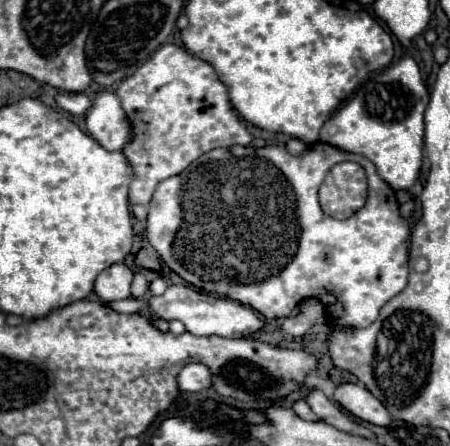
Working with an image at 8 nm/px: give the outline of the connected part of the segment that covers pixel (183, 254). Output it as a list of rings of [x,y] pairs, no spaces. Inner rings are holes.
[[[314,142],[310,146],[310,150],[306,150],[306,154],[300,154],[300,156],[292,156],[288,154],[286,146],[284,144],[274,144],[274,146],[264,146],[260,148],[260,158],[258,158],[258,150],[252,148],[252,146],[230,146],[230,148],[216,148],[216,150],[210,150],[206,152],[204,156],[200,156],[196,162],[192,162],[182,174],[178,176],[172,176],[172,178],[166,178],[162,180],[158,186],[156,186],[156,192],[148,204],[148,218],[146,218],[146,238],[148,242],[152,244],[152,248],[160,254],[162,262],[174,270],[182,280],[186,280],[188,284],[200,288],[200,290],[206,290],[206,292],[214,292],[214,294],[220,294],[220,296],[228,296],[230,300],[236,300],[244,306],[250,306],[252,310],[256,310],[258,314],[262,314],[264,318],[282,318],[282,316],[288,316],[302,300],[308,300],[308,298],[318,298],[324,308],[326,308],[326,316],[328,316],[328,326],[334,328],[334,330],[358,330],[358,328],[366,328],[370,326],[376,318],[378,318],[378,312],[380,308],[390,300],[394,298],[398,292],[404,290],[406,282],[408,282],[408,244],[410,244],[410,224],[406,218],[400,216],[400,210],[398,210],[398,200],[396,200],[396,192],[376,174],[376,166],[360,156],[360,154],[352,154],[352,152],[344,152],[344,150],[338,150],[326,142]],[[344,160],[350,160],[350,162],[358,162],[364,170],[366,170],[366,176],[368,176],[368,202],[362,210],[358,210],[352,218],[348,220],[336,220],[336,218],[330,218],[322,212],[320,204],[318,204],[318,188],[326,176],[326,172],[338,164],[338,162],[344,162]]]

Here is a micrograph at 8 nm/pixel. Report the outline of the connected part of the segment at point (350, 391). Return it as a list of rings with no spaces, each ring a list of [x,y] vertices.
[[[340,384],[334,392],[336,402],[346,408],[356,418],[376,424],[376,426],[388,426],[392,422],[388,410],[374,398],[364,386],[360,384]]]

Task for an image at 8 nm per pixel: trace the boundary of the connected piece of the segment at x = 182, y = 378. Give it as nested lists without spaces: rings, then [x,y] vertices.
[[[186,364],[178,372],[178,388],[182,392],[200,392],[208,390],[212,386],[210,382],[210,370],[204,364]]]

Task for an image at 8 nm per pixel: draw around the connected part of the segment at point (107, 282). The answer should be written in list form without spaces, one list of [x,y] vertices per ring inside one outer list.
[[[114,264],[98,274],[94,282],[94,292],[100,296],[102,302],[124,300],[130,298],[130,282],[132,270],[124,264]]]

